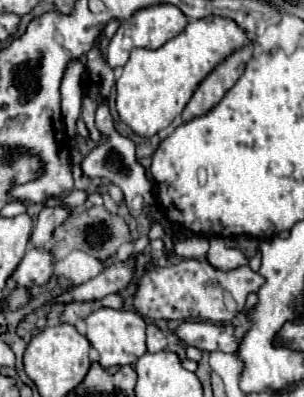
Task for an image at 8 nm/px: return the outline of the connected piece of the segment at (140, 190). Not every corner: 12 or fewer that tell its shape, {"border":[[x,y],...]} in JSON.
{"border":[[107,104],[95,125],[107,138],[83,161],[87,177],[107,177],[133,217],[155,201],[135,145],[121,137]]}

